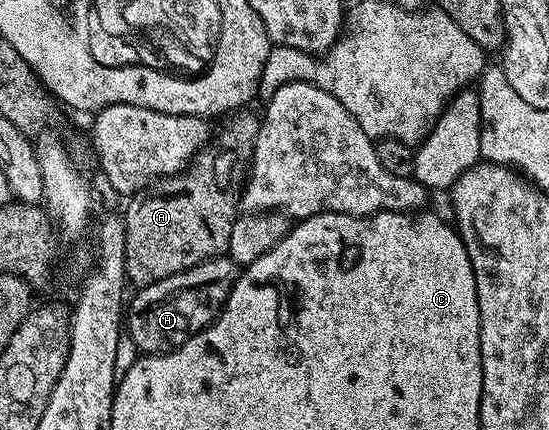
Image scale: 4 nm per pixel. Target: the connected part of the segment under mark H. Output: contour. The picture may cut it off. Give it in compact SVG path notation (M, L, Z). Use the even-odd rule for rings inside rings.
M227 257L208 259L174 277L141 287L126 307L126 335L134 341L137 352L159 355L181 347L191 335L212 324L236 283L237 264Z

